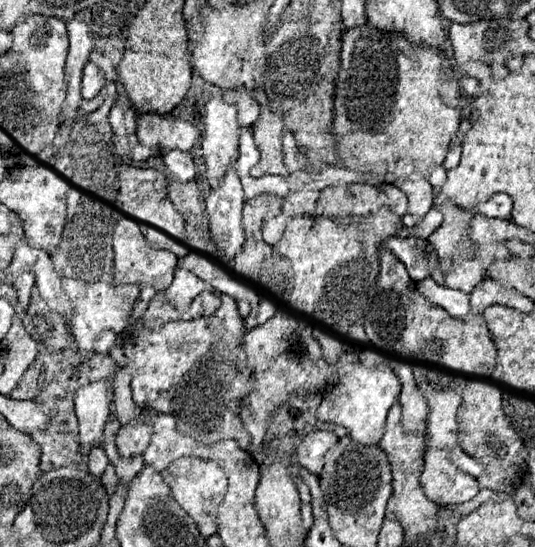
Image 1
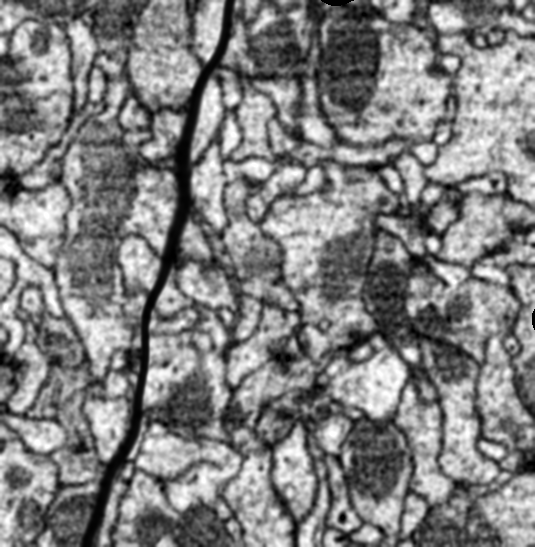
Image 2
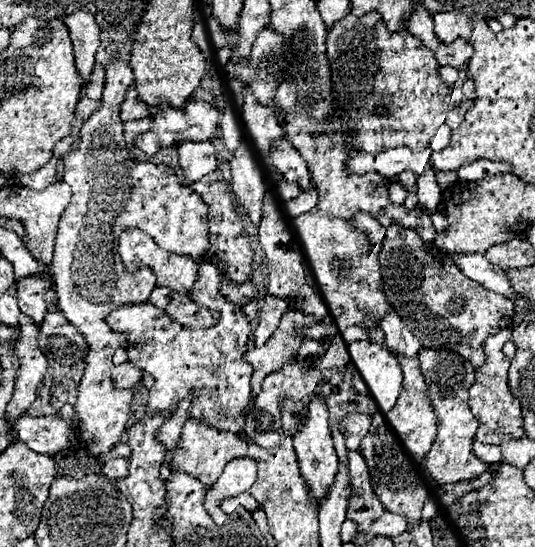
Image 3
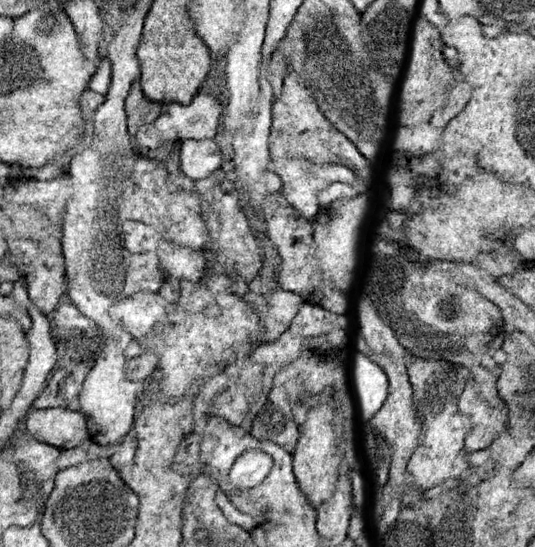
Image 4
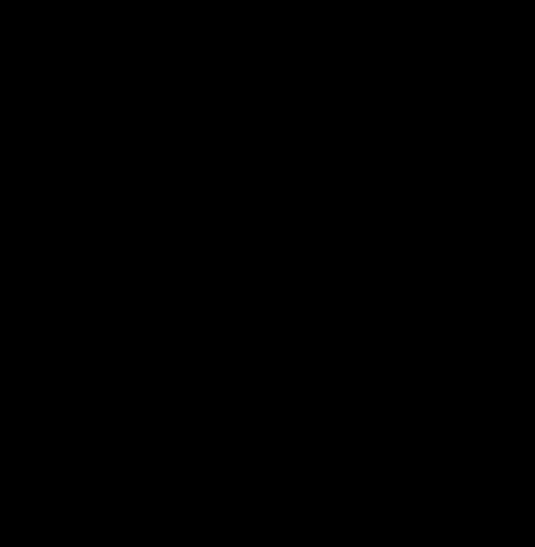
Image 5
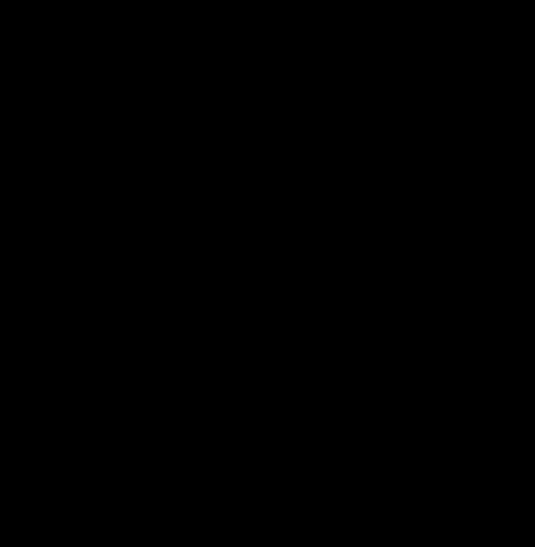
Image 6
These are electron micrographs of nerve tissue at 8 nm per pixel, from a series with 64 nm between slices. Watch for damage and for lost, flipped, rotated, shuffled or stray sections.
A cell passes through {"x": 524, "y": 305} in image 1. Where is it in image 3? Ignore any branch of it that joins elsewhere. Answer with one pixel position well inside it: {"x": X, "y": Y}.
{"x": 517, "y": 254}

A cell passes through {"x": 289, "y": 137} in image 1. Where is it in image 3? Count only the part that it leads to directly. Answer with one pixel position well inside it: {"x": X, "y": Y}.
{"x": 288, "y": 162}

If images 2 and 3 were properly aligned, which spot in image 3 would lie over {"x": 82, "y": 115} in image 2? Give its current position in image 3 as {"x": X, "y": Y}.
{"x": 83, "y": 112}

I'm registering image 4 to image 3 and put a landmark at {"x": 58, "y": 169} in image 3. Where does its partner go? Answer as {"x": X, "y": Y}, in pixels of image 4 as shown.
{"x": 65, "y": 161}

